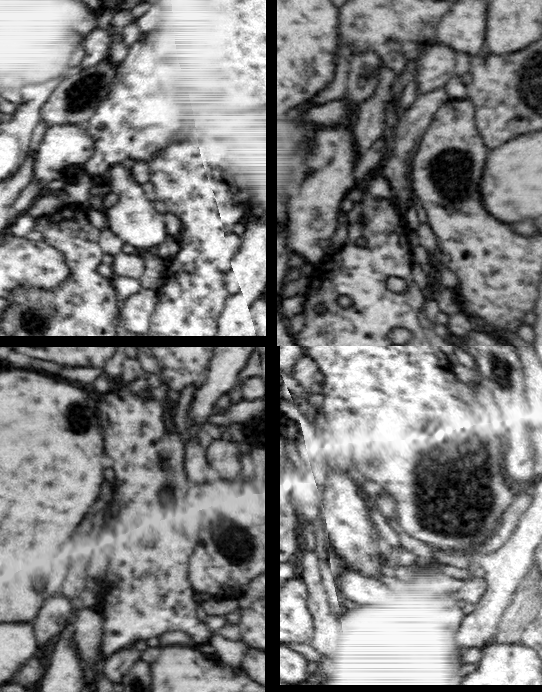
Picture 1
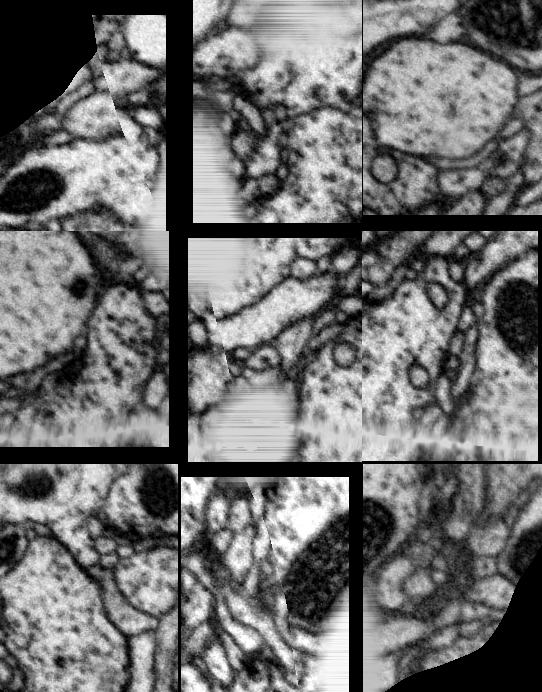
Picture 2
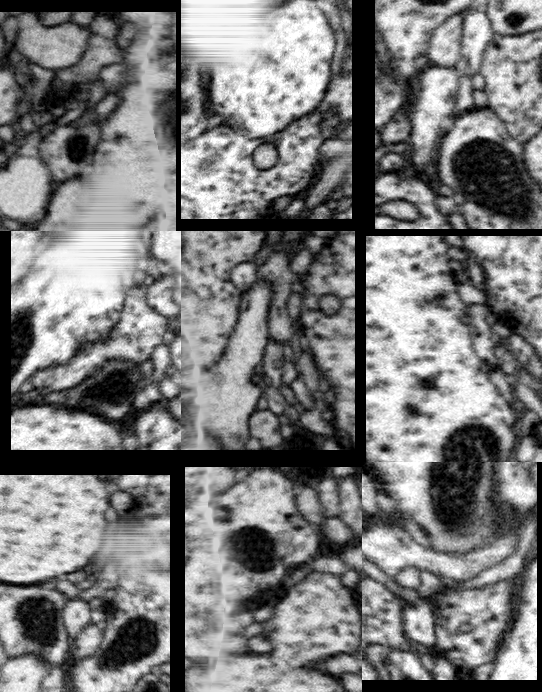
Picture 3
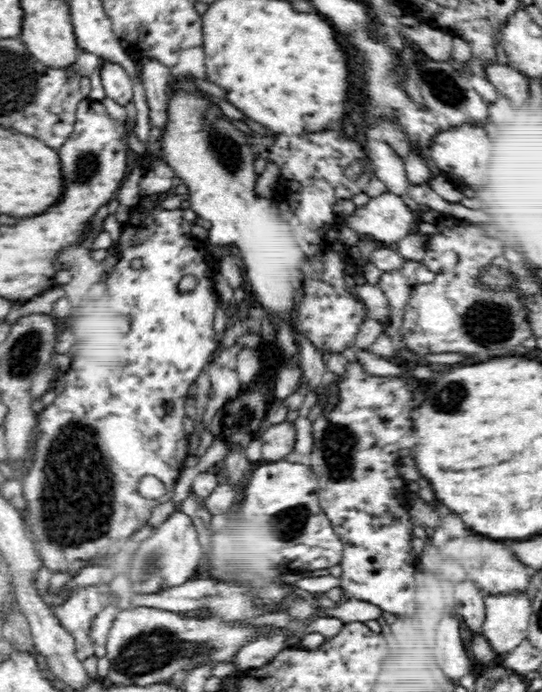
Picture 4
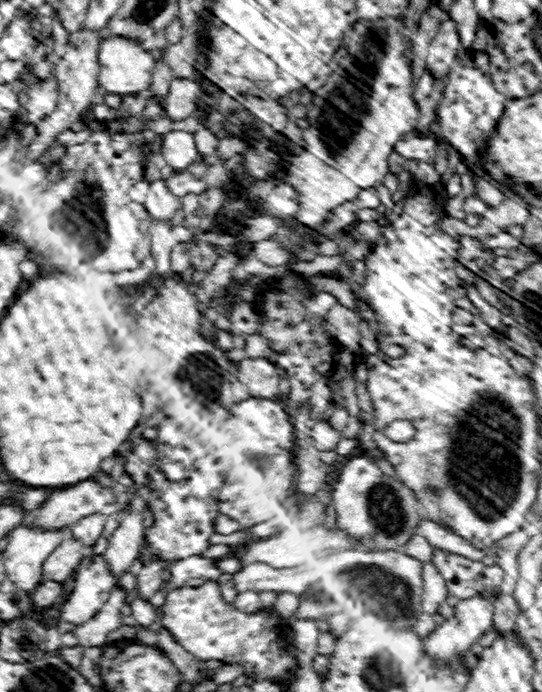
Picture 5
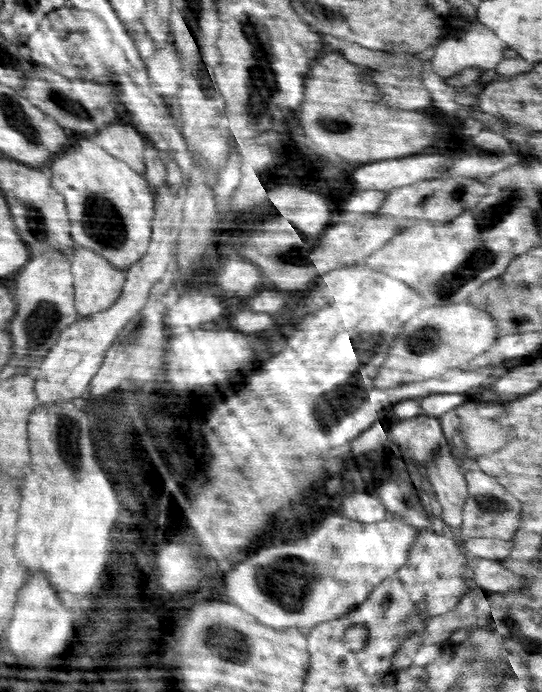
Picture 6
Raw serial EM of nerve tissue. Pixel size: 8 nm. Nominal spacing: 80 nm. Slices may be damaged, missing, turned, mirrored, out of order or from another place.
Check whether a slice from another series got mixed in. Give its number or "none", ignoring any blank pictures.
6

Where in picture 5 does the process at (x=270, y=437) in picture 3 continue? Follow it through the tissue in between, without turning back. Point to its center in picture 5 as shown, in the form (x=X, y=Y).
(x=260, y=377)

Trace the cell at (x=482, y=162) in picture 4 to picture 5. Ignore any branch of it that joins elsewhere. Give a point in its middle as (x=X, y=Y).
(x=125, y=70)

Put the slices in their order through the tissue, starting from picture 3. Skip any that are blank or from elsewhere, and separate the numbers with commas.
3, 2, 1, 4, 5

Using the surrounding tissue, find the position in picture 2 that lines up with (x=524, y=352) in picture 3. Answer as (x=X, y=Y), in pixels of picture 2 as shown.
(x=467, y=478)

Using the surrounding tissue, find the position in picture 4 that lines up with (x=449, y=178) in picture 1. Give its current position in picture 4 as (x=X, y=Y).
(x=84, y=173)

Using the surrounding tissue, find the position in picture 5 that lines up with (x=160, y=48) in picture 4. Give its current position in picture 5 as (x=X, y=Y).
(x=405, y=2)

